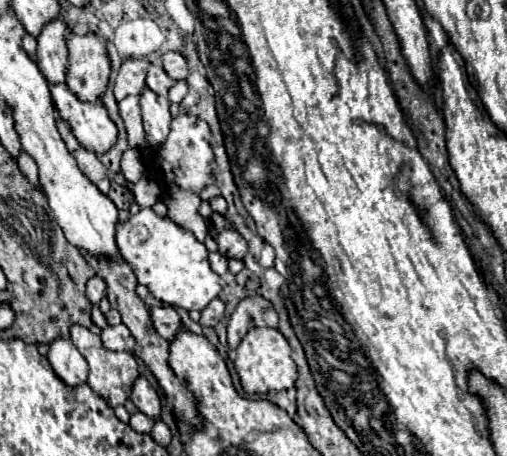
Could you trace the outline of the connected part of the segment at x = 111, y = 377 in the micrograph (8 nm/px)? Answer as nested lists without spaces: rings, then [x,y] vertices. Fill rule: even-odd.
[[[72,326],[70,328],[70,338],[74,342],[74,346],[80,350],[80,354],[86,358],[88,366],[90,366],[90,374],[88,374],[88,384],[90,388],[108,400],[108,404],[114,408],[118,404],[124,404],[126,398],[130,396],[130,388],[132,382],[138,376],[138,364],[132,352],[114,352],[114,350],[106,350],[102,346],[102,340],[98,334],[92,334],[88,328],[84,326]]]

